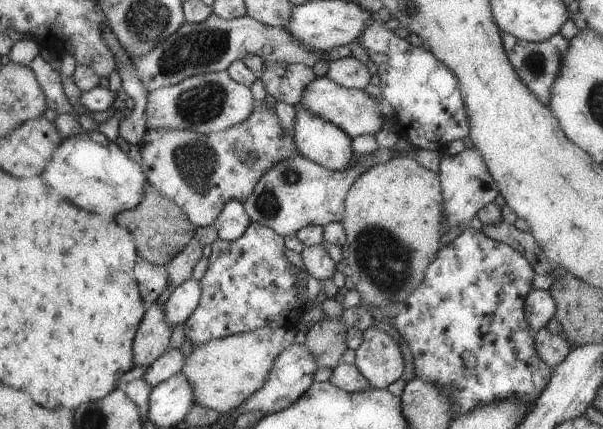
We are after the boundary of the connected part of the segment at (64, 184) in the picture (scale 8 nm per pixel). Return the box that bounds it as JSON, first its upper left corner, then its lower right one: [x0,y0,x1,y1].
[43,130,148,215]

